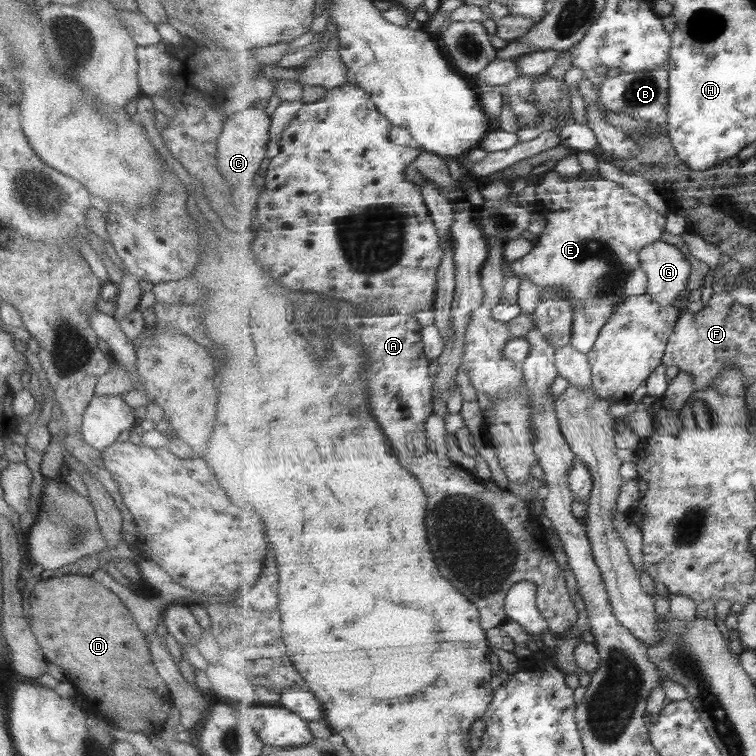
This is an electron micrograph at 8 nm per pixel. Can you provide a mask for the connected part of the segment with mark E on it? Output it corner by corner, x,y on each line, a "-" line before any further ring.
554,170
547,172
540,183
535,185
535,209
545,216
548,225
539,236
540,244
522,259
511,262
510,270
516,277
525,276
531,282
535,282
542,293
549,288
563,290
565,298
571,300
575,308
570,344
579,352
589,354
603,326
609,322
615,306
623,298
648,294
648,276
646,270
643,270
639,252
661,241
663,232
666,232
667,216
655,211
645,199
637,197
621,183
607,179
581,180
583,176
562,178

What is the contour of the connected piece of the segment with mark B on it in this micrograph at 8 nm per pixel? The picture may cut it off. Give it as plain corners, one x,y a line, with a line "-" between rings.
668,63
653,70
623,73
616,77
606,77
599,85
600,100
603,107
616,114
627,114
638,120
657,124
668,121
670,100
670,70

